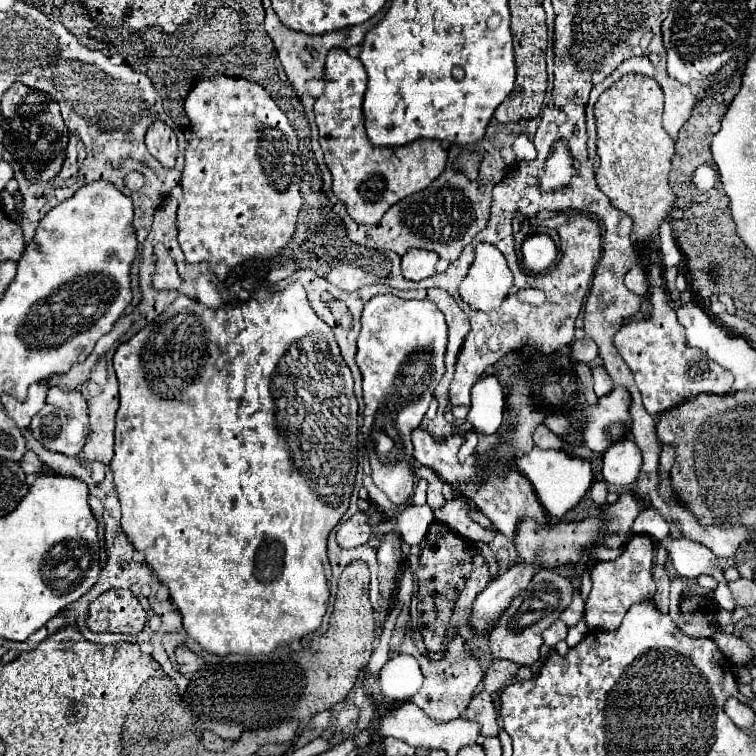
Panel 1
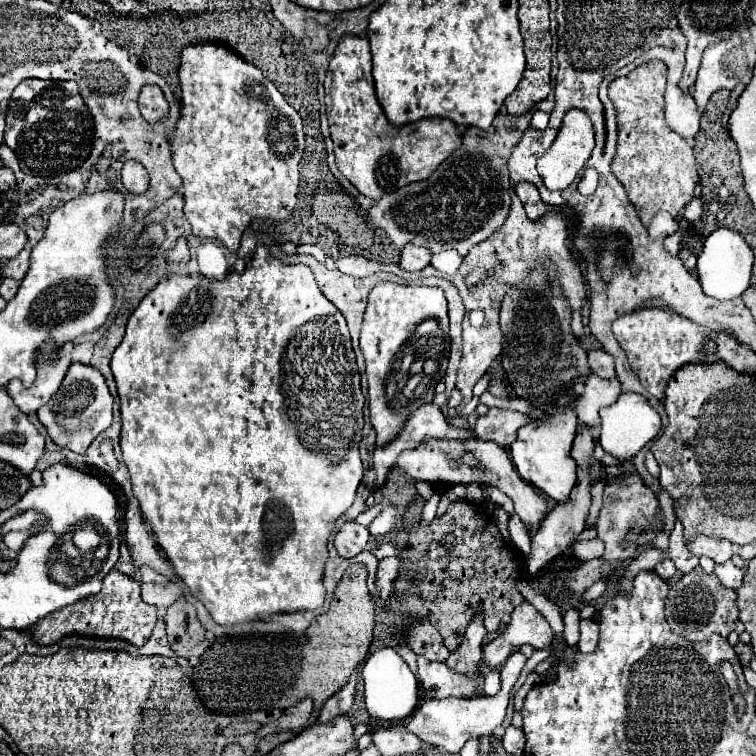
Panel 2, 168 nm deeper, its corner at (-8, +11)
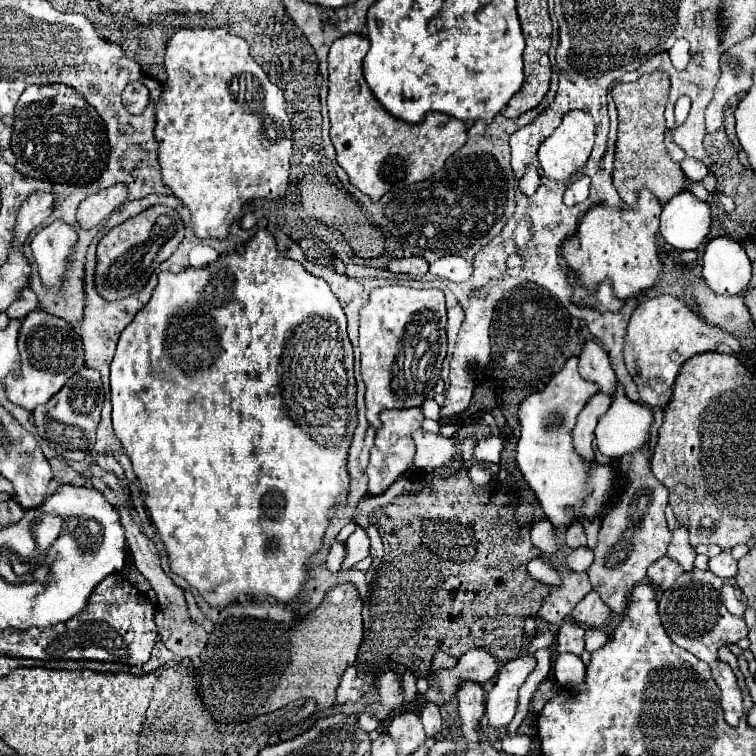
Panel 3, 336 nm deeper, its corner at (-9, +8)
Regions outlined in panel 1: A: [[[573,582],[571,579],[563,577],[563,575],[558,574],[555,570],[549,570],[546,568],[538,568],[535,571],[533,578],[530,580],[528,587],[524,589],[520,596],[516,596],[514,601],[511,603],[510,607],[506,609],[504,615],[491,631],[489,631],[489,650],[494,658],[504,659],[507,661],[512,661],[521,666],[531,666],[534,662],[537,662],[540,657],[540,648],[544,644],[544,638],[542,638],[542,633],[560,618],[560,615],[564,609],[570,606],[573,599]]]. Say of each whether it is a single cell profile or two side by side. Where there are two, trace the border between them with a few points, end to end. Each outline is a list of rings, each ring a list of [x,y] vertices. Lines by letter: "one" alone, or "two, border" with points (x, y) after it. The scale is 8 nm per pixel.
A: one

